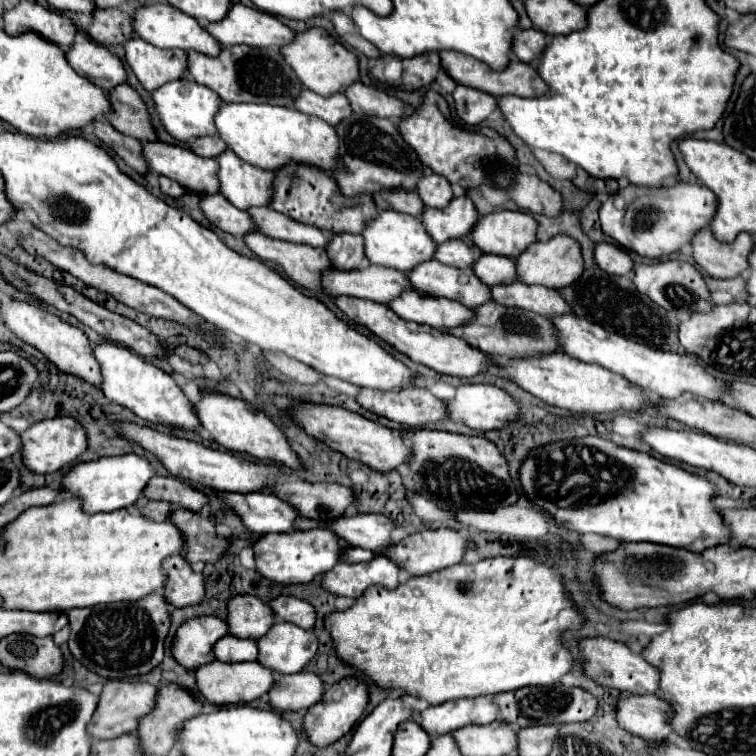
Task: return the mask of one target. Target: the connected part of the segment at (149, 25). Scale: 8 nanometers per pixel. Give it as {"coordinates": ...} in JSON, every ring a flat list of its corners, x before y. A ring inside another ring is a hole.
{"coordinates":[[145,4,135,8,135,12,131,14,131,26,133,26,133,34,143,38,145,42,159,46,159,48,181,48,181,50,195,50,195,52,205,52,209,56,217,56,217,52,221,50,221,46,209,36,209,32,205,32,205,28,199,26,199,22,187,14,183,14,181,10,173,8,171,4]]}

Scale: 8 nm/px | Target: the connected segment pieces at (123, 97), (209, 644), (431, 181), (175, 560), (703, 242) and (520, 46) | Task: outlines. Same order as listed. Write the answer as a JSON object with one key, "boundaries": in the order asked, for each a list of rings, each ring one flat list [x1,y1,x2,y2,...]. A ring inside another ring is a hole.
{"boundaries":[[[119,84,107,90,107,98,111,102,111,110,105,118,113,128,137,140,157,140,145,104,129,84]],[[197,616,187,620,175,634,173,656,187,670,197,670,215,660,213,646,229,634,229,624,215,616]],[[427,172,417,182,417,194,425,206,433,206,433,208,441,208,441,206,445,206,445,202,449,202,453,198,449,182,443,176,433,174,433,172]],[[169,556,165,560,165,572,169,572,169,586,165,586,165,598,175,608,201,604,205,598,205,576,195,572,193,566,181,556]],[[701,228,691,240,691,248,695,264,701,266,711,278,733,278,749,268,747,254,753,248,753,238,741,232,733,242,725,244,713,240,709,228]],[[535,28,519,30,513,36,513,48,511,48,511,52,521,62,527,62,527,64,535,62,539,58,539,54,543,52,543,48,545,48,545,34,539,32,539,30,535,30]]]}

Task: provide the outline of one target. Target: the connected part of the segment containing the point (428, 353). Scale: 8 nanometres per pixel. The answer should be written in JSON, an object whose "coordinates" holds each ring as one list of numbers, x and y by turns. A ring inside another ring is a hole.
{"coordinates":[[337,298,335,306,351,322,367,326,377,338,391,344,401,354,409,356,413,362,429,366,439,374,471,378,471,376,483,372,485,368,489,368,489,364,485,364,485,354,475,350,475,348,469,348,469,344,465,344,465,340,461,340,457,336,449,336,447,332,441,332,441,330,431,328,431,326,423,326,423,324,417,324,417,322,403,320,387,304,373,302,373,300,361,300,361,298]]}

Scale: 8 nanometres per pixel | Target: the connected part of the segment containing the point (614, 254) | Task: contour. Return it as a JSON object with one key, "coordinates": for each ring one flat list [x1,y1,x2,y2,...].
{"coordinates":[[609,242,595,244,593,256,597,266,609,274,629,274,633,268,633,260,629,258,629,254]]}

